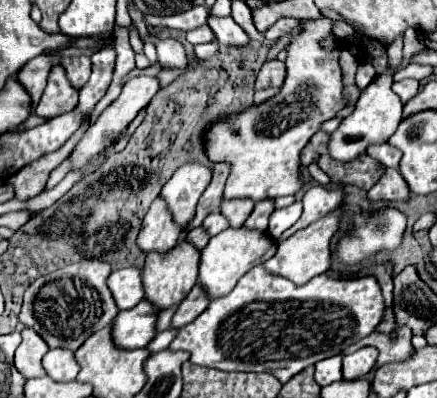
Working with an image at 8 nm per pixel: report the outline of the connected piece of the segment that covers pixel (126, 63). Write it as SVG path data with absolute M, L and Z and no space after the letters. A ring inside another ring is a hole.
M116 28L114 35L116 37L114 49L117 57L112 82L105 96L96 104L90 118L90 124L96 121L96 118L113 100L116 100L122 91L124 78L136 67L135 53L129 43L128 28Z

